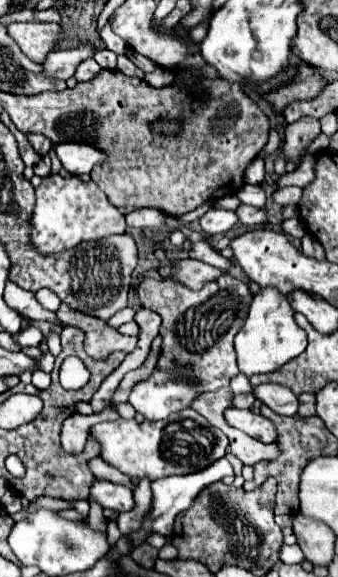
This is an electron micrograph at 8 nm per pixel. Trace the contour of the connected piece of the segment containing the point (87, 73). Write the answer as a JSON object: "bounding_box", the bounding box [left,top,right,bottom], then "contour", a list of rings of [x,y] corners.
{"bounding_box":[74,59,102,83],"contour":[[[88,59],[86,63],[80,63],[80,67],[78,67],[78,71],[76,71],[74,77],[76,77],[78,83],[82,83],[82,81],[90,81],[90,79],[94,79],[100,71],[102,71],[100,65],[98,65],[94,59]]]}

